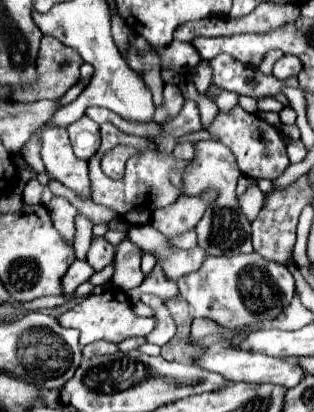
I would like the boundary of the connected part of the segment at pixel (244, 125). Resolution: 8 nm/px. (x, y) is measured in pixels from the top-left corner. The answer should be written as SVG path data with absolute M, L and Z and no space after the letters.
M240 106L232 108L230 112L218 112L218 116L210 124L208 132L212 136L216 136L222 144L226 144L234 152L242 174L246 174L250 178L278 180L284 174L284 170L290 166L284 136L274 126L266 124L256 114L250 114L250 112L242 110Z

